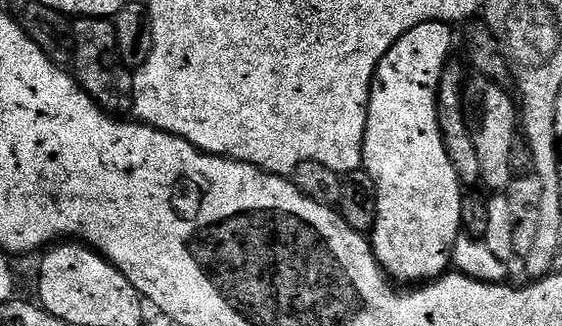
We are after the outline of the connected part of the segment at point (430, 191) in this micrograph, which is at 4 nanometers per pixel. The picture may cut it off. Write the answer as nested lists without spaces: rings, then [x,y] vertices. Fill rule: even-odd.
[[[431,20],[402,34],[402,38],[393,42],[377,61],[366,99],[362,168],[368,171],[372,188],[376,191],[376,204],[374,200],[374,211],[370,216],[370,251],[380,263],[380,270],[385,277],[404,286],[426,282],[443,273],[449,267],[452,246],[462,228],[461,205],[452,204],[454,172],[447,163],[440,164],[439,158],[424,145],[441,143],[439,122],[436,120],[437,88],[445,65],[450,60],[448,51],[452,48],[451,28],[443,20]]]

